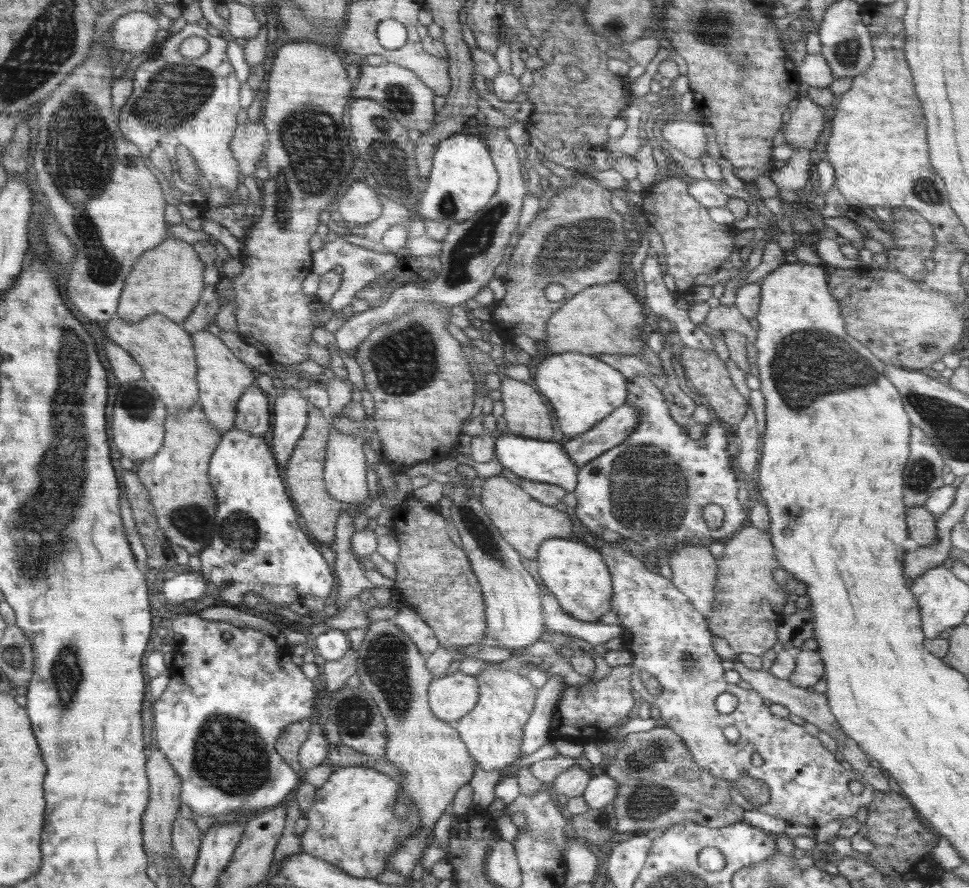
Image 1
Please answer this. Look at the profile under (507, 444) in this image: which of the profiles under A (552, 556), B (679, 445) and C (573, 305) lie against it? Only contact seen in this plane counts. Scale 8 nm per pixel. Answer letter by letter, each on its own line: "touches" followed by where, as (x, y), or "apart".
A: apart
B: touches (577, 479)
C: apart

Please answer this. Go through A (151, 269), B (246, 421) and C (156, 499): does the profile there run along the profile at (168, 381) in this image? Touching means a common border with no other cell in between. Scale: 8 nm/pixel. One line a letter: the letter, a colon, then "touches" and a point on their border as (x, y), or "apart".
A: touches (147, 316)
B: apart
C: touches (187, 409)

